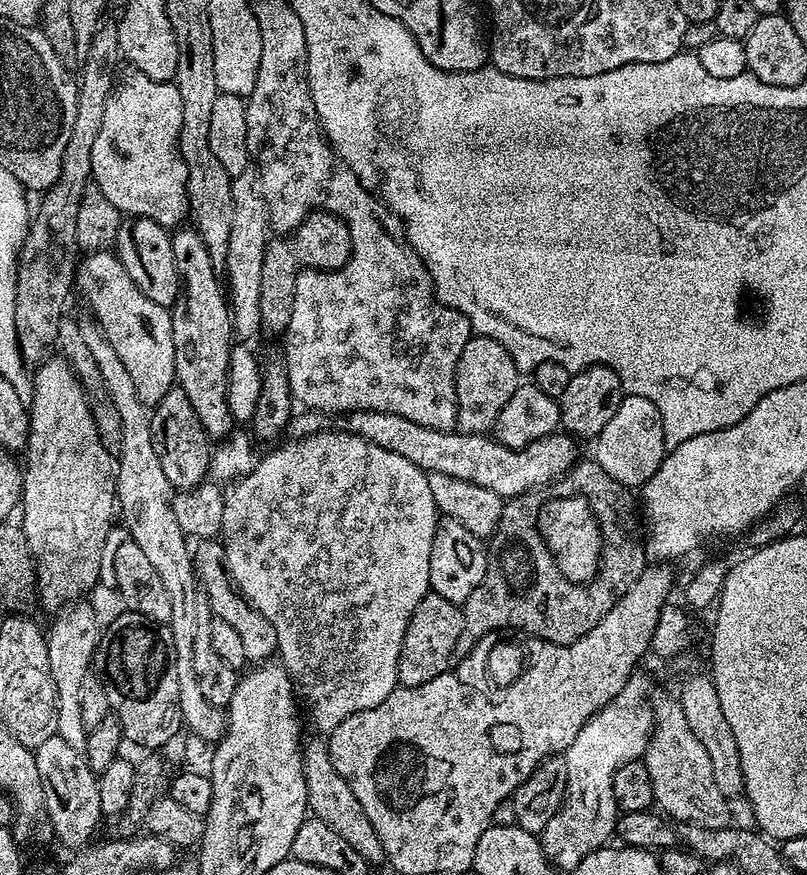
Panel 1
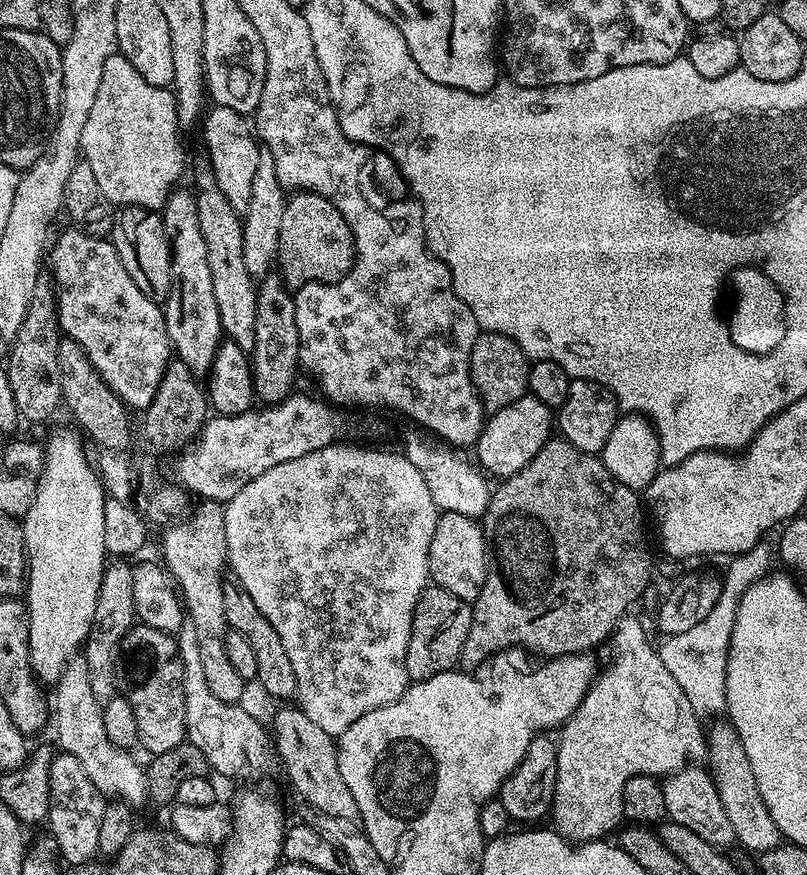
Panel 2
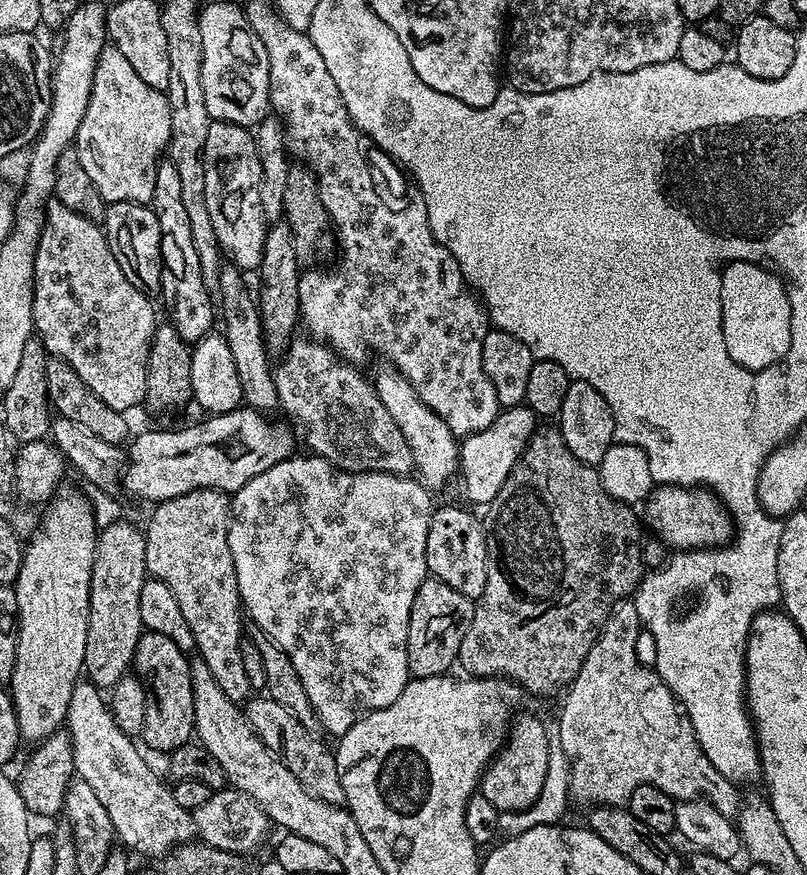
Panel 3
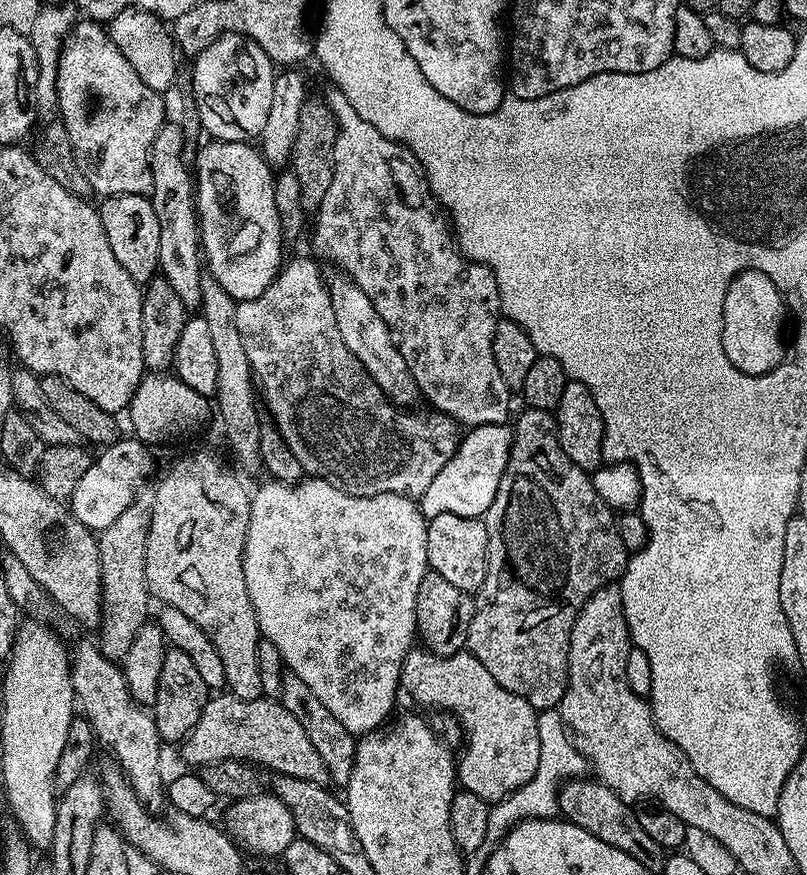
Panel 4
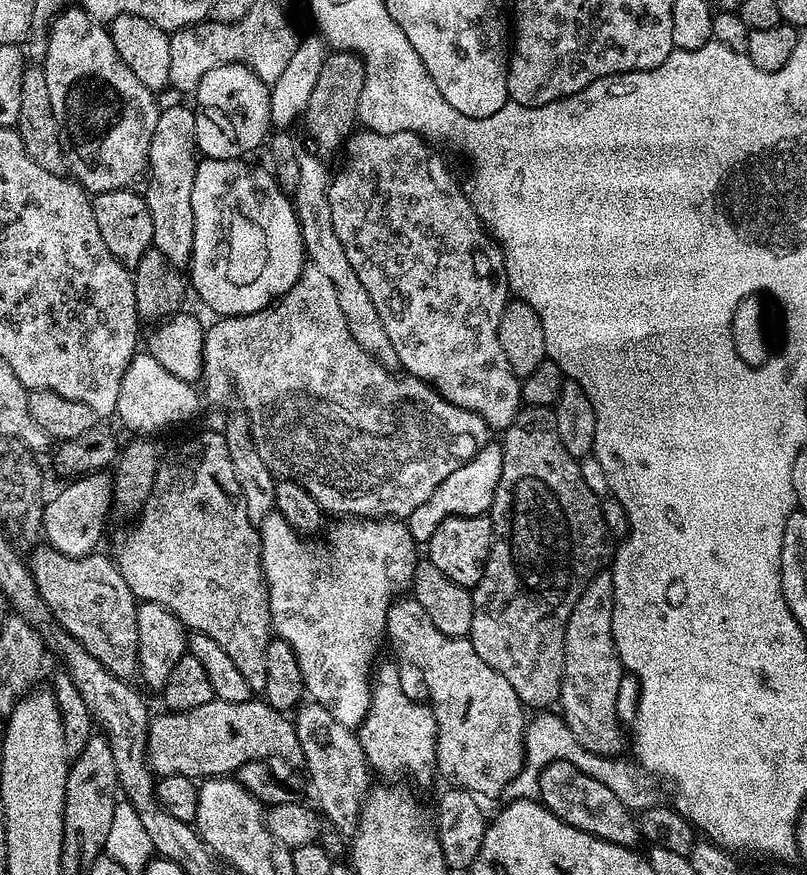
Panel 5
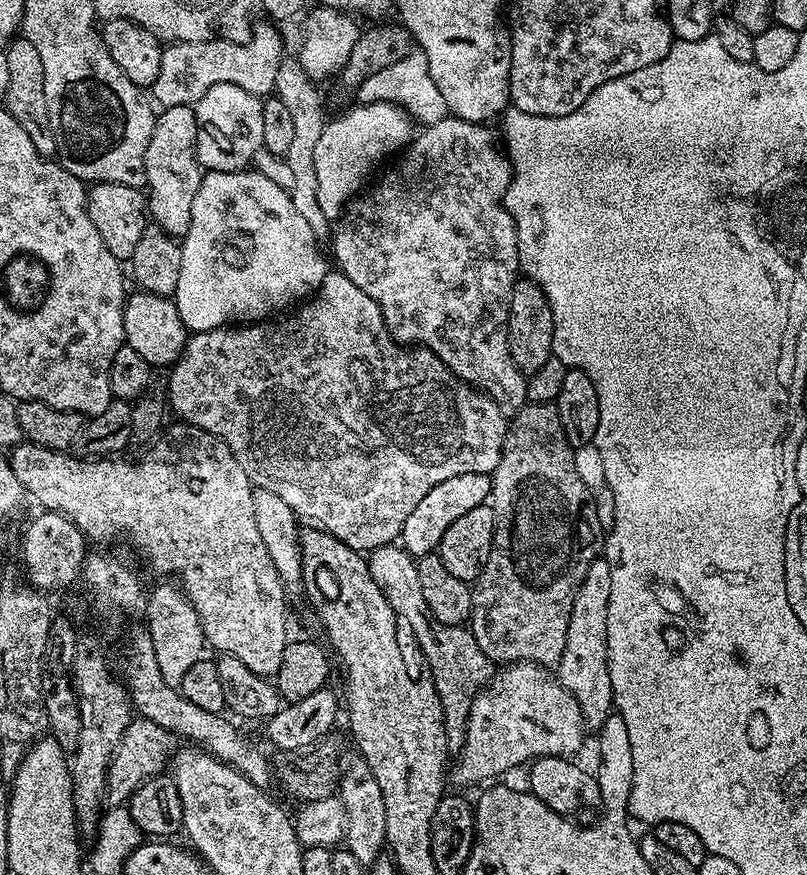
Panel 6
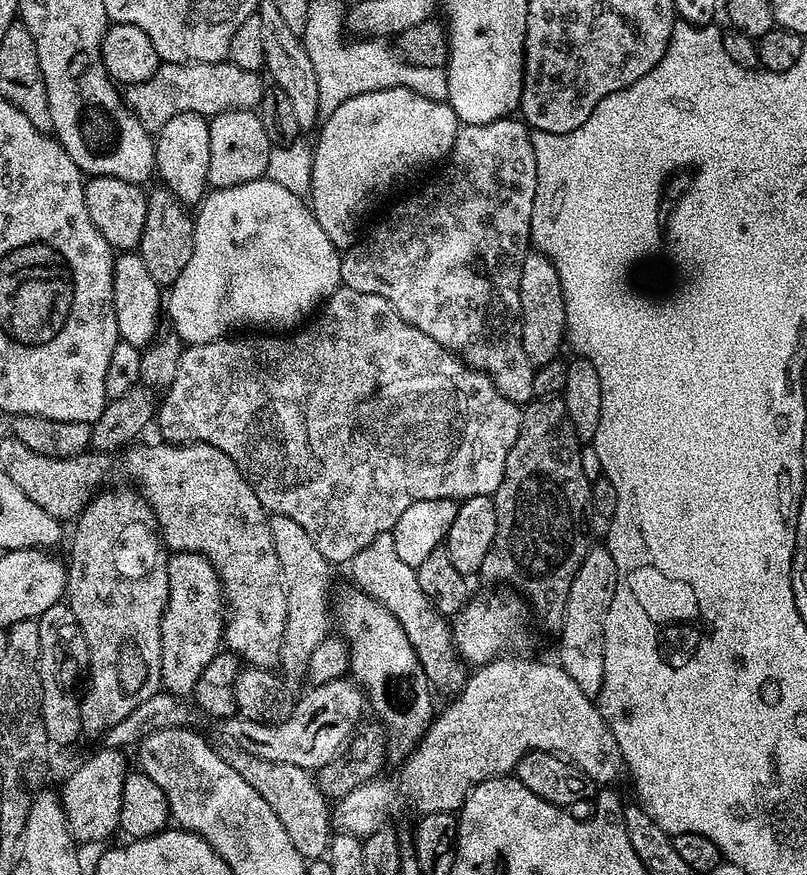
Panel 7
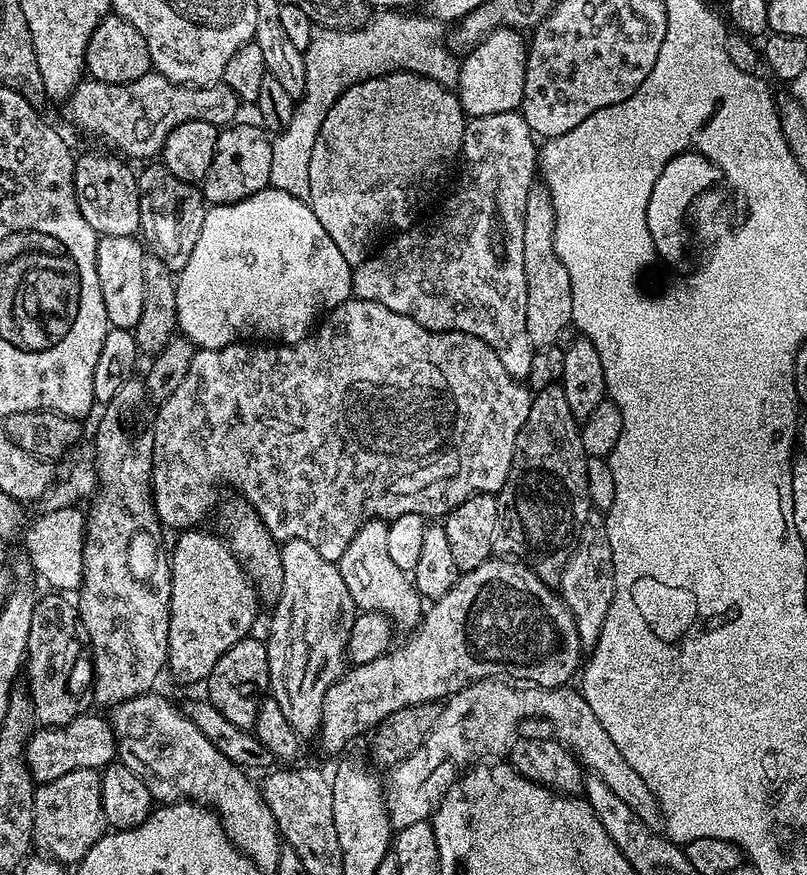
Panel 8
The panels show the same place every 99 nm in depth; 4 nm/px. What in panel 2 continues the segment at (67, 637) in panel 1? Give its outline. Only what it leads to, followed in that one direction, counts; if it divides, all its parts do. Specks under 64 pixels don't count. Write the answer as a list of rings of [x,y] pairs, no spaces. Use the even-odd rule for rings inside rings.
[[[83,655],[73,656],[72,661],[64,667],[64,672],[59,676],[50,696],[50,708],[54,713],[54,728],[56,736],[60,739],[60,748],[70,753],[86,770],[86,778],[94,782],[99,792],[105,797],[115,798],[129,806],[135,806],[149,799],[147,778],[142,764],[132,757],[131,751],[114,746],[110,738],[106,738],[106,726],[102,726],[104,713],[101,701],[94,698],[90,690],[90,674],[86,670]]]

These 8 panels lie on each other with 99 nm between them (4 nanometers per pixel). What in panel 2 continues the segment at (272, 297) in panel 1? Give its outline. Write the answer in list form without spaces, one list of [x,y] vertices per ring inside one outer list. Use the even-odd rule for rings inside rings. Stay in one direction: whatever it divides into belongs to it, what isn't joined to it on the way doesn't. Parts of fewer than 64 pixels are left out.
[[[293,191],[285,199],[282,230],[278,234],[278,274],[284,279],[285,288],[295,290],[307,284],[330,284],[341,280],[354,261],[356,243],[338,206],[317,192]]]

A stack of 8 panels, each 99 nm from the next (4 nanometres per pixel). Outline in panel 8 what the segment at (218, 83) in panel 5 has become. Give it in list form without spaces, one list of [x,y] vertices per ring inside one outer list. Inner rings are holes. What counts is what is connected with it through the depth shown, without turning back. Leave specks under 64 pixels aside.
[[[236,122],[225,127],[218,138],[218,146],[214,150],[214,162],[208,171],[207,180],[202,184],[204,199],[209,205],[233,204],[269,187],[269,137],[265,129],[255,123],[254,125],[240,123]]]

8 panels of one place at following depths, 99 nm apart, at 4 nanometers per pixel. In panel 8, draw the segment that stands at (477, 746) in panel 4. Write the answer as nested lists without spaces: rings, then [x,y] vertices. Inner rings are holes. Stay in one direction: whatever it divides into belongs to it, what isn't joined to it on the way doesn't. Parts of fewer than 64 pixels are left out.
[[[368,520],[350,538],[342,558],[338,561],[342,578],[346,582],[346,590],[352,596],[352,603],[357,609],[369,612],[380,612],[388,617],[397,629],[412,630],[422,619],[422,597],[409,573],[398,570],[394,562],[390,562],[390,546],[388,545],[388,524],[383,520]]]

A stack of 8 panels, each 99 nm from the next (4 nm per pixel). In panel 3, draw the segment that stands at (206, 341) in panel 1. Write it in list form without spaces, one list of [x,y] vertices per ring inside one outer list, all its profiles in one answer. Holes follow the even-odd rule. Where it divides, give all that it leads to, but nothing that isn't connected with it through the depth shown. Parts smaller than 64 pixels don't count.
[[[161,159],[154,178],[154,194],[151,208],[158,218],[162,234],[162,301],[168,307],[170,323],[174,330],[187,342],[200,340],[213,331],[212,319],[217,319],[213,293],[206,290],[206,272],[198,260],[198,250],[194,250],[194,234],[190,230],[190,217],[182,203],[182,185],[178,170],[172,161]]]

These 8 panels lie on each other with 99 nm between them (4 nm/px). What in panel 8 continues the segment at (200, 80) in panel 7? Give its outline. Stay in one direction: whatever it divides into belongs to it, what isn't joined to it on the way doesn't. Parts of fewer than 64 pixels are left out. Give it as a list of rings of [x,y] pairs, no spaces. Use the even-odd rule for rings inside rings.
[[[155,70],[129,84],[107,85],[101,80],[85,79],[77,84],[70,103],[72,120],[82,131],[92,136],[104,135],[126,155],[144,160],[140,162],[159,157],[170,130],[182,126],[182,122],[210,122],[217,126],[228,126],[239,117],[236,115],[242,109],[242,102],[223,82],[207,86],[173,84]]]

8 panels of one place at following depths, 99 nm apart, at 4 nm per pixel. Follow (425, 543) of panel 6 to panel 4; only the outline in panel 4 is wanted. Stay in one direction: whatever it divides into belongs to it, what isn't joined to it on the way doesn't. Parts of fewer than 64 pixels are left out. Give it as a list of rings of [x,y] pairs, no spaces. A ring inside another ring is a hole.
[[[507,423],[487,424],[477,428],[468,428],[461,435],[460,447],[438,470],[438,474],[430,481],[430,486],[418,498],[420,513],[426,518],[437,516],[438,514],[462,514],[463,516],[483,517],[489,506],[494,502],[494,494],[498,494],[498,482],[502,482],[502,474],[506,470],[506,462],[510,458],[512,449],[512,428]]]

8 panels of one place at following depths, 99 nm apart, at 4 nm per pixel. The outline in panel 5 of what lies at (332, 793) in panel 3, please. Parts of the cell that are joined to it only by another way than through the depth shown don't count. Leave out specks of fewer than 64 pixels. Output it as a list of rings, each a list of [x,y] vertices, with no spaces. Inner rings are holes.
[[[213,698],[189,712],[168,710],[163,714],[165,716],[153,715],[148,721],[148,764],[157,777],[224,778],[236,773],[249,760],[268,762],[271,756],[277,756],[280,760],[299,761],[302,756],[295,723],[260,698],[246,702],[222,702]]]

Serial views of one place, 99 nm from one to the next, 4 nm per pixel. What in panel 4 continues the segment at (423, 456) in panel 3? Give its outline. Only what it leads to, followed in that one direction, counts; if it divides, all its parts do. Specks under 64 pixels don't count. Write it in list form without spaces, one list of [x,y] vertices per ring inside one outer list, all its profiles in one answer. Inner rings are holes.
[[[347,274],[329,275],[326,283],[330,302],[334,306],[334,318],[338,322],[338,334],[342,334],[342,342],[346,342],[350,354],[362,362],[362,366],[374,378],[374,382],[397,406],[416,406],[422,397],[418,382],[414,382],[414,374],[410,374],[410,366],[406,366],[406,358],[402,358],[402,350],[398,350],[393,329],[374,310],[374,302],[366,298],[366,290],[352,281]]]

